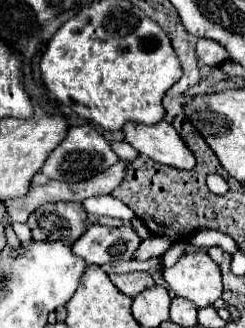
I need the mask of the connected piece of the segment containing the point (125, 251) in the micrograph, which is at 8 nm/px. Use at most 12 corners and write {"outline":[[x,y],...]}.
{"outline":[[90,225],[74,243],[88,265],[132,259],[132,227]]}

